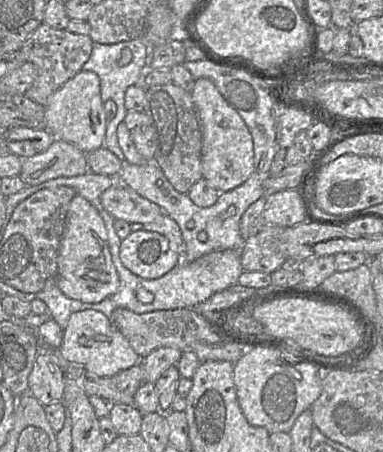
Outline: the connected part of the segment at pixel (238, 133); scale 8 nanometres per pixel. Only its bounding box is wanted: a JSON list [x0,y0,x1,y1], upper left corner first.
[191,78,254,192]

